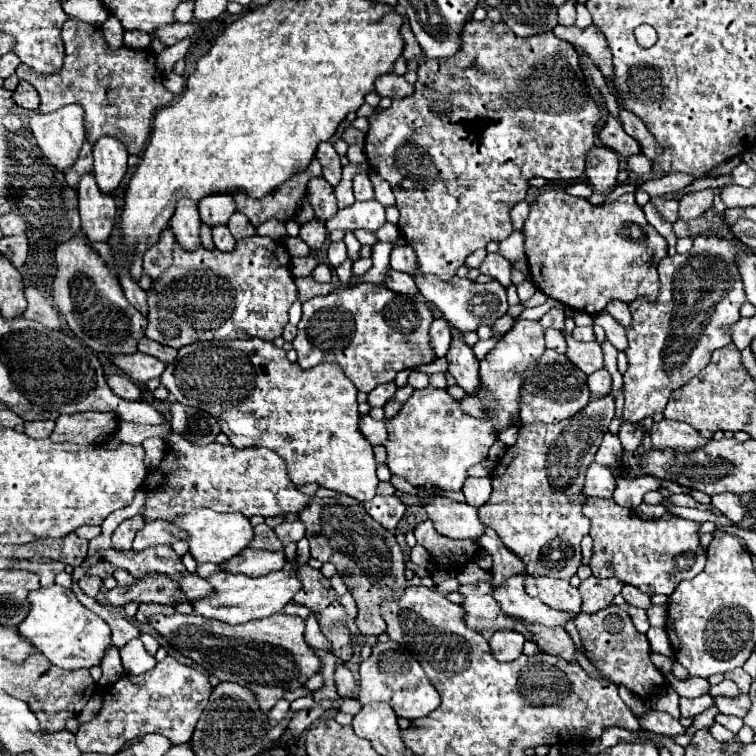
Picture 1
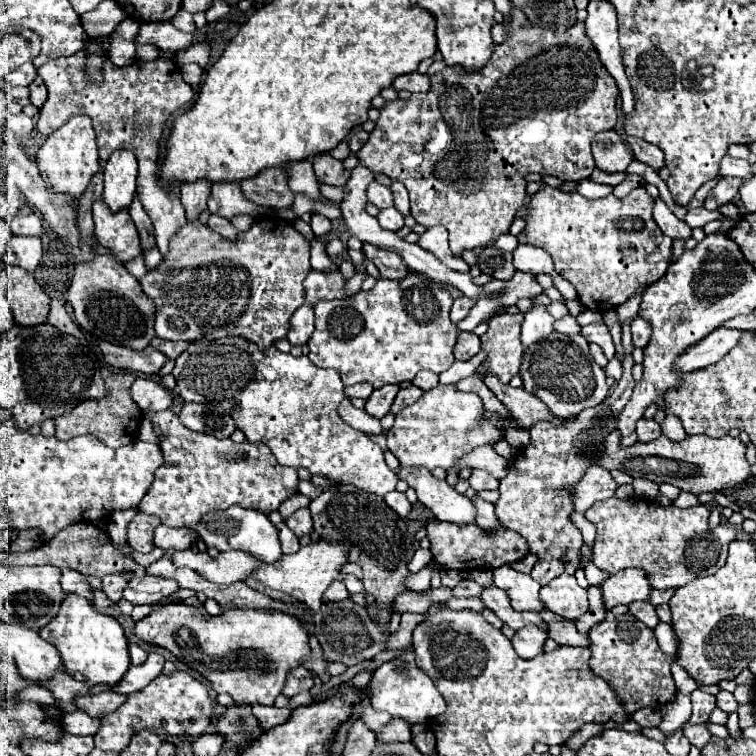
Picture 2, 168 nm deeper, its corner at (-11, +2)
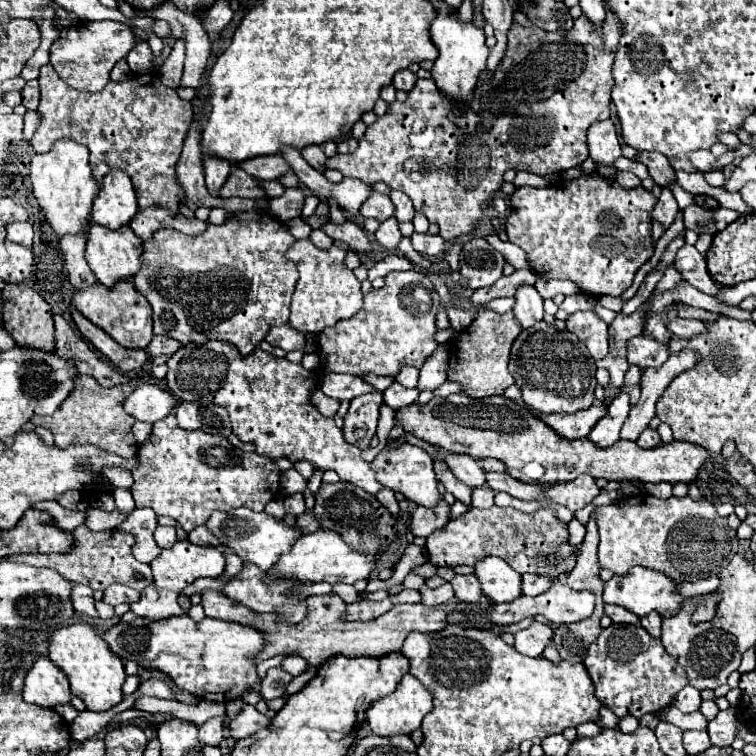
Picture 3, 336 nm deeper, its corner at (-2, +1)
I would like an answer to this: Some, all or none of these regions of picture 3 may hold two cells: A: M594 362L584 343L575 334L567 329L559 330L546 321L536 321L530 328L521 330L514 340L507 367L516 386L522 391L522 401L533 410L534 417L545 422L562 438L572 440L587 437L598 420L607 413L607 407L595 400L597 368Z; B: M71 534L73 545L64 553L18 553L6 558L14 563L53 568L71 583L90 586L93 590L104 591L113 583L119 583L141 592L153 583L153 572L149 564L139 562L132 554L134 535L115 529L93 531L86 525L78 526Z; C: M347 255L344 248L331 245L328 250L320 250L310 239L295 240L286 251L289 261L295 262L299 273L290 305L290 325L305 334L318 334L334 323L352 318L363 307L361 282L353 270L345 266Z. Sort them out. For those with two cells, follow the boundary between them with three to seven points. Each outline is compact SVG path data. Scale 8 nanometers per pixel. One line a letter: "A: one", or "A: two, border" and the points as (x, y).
A: two, border (595, 402), (584, 409), (569, 413), (533, 411)
B: one
C: one

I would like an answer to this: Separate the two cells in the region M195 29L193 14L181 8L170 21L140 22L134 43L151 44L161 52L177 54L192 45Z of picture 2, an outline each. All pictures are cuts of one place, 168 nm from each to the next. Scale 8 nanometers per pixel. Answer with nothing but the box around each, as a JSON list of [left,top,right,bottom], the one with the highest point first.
[[171,9,195,33],[135,21,193,52]]

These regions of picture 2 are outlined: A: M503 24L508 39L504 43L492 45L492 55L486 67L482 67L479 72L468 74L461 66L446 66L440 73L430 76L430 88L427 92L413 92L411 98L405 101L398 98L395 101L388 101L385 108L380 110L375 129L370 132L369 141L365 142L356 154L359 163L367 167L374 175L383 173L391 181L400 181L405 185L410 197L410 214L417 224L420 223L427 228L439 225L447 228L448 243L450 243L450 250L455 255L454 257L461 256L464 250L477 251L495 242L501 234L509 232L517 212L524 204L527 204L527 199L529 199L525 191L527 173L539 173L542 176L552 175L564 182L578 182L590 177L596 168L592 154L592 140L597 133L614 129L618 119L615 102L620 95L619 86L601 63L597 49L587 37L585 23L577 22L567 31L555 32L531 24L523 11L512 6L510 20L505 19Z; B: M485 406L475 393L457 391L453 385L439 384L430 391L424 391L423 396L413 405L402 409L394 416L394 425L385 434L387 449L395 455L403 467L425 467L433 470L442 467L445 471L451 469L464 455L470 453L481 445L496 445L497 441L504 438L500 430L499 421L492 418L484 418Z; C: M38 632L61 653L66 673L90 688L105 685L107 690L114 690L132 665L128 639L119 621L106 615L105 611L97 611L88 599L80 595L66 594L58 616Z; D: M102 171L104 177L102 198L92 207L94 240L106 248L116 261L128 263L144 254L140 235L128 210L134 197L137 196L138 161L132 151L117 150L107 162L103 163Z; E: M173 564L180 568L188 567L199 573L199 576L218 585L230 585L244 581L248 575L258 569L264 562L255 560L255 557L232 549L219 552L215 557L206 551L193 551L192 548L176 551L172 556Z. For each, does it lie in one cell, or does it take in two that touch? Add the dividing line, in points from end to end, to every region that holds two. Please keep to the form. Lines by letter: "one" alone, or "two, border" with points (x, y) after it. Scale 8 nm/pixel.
A: one
B: one
C: one
D: two, border (102, 199), (113, 212), (117, 212), (122, 208), (127, 210)
E: one

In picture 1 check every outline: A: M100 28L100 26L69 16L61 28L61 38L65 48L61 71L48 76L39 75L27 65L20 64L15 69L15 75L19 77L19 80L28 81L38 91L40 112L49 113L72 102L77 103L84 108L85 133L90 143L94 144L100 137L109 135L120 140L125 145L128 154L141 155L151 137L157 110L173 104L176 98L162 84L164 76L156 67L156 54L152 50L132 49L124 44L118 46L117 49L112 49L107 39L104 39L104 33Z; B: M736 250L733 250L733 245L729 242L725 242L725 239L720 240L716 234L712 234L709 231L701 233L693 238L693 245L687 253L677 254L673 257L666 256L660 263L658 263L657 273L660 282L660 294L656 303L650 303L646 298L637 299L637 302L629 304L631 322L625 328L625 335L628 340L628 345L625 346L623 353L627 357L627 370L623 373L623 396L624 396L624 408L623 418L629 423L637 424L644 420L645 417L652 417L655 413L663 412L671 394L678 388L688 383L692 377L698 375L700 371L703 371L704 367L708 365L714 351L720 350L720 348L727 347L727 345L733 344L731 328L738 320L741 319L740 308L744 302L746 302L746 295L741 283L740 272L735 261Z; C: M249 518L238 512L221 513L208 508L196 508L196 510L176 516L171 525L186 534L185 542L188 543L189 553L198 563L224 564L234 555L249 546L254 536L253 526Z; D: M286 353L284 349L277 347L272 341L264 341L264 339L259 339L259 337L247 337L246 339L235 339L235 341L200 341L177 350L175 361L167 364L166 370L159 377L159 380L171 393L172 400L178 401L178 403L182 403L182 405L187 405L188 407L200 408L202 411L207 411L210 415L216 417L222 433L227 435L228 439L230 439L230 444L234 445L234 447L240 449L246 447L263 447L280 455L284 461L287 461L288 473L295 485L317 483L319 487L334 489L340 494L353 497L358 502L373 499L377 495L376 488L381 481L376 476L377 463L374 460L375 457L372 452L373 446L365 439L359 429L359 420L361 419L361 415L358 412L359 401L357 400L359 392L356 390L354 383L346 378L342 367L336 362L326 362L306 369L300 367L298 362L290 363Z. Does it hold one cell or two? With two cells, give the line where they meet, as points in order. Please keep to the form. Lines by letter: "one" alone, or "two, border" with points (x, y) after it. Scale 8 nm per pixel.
A: one
B: one
C: one
D: one

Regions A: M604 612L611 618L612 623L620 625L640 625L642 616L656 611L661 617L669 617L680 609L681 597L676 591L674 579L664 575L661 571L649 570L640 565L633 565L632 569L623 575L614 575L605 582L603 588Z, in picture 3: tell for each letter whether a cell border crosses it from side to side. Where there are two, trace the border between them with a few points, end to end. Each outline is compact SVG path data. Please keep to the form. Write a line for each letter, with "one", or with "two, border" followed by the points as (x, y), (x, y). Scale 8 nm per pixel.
A: two, border (605, 603), (623, 606), (640, 617)

